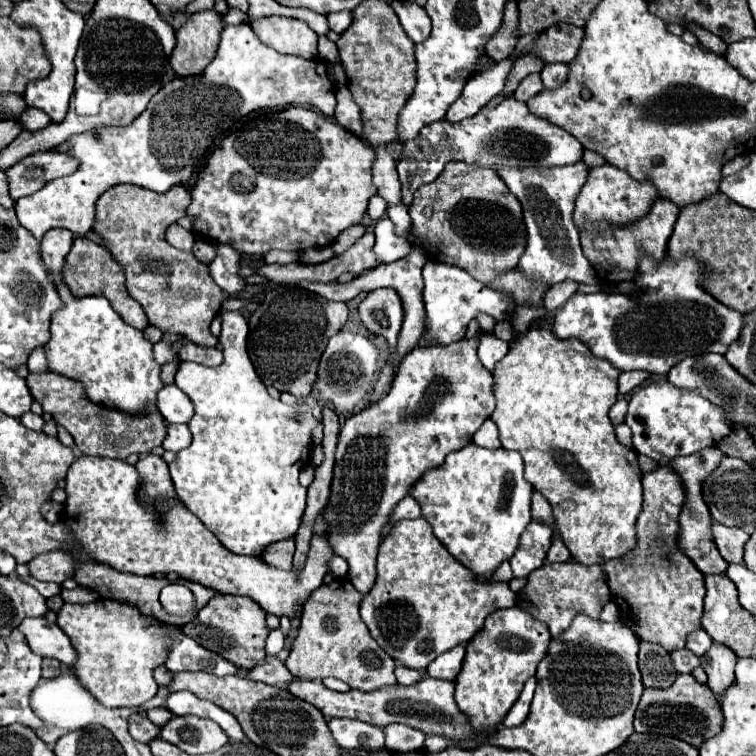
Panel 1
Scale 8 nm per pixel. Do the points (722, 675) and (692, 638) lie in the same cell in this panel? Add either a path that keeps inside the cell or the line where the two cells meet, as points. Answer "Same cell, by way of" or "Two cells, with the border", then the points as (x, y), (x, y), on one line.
Two cells, with the border (701, 658), (703, 655), (705, 655), (707, 651), (709, 651), (709, 649), (713, 646), (714, 642)

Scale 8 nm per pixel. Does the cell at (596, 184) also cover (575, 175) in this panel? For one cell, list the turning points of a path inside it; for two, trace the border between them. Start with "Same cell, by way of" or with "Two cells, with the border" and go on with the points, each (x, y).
Two cells, with the border (581, 233), (574, 226), (572, 212), (574, 211), (576, 196), (585, 184), (588, 169)

